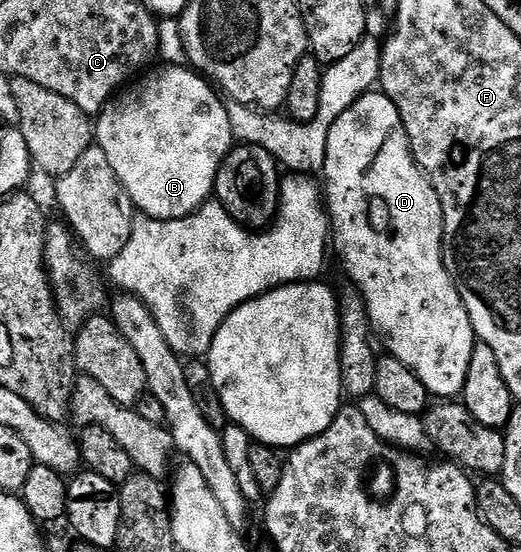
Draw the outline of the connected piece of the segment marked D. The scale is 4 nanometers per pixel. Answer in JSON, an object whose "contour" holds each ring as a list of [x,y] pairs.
{"contour":[[[367,92],[361,94],[349,108],[343,112],[332,124],[328,132],[326,141],[326,163],[320,172],[321,177],[326,177],[324,182],[324,205],[326,213],[330,219],[330,229],[332,231],[333,249],[338,249],[338,254],[342,257],[342,266],[346,269],[346,274],[355,282],[356,290],[366,303],[366,311],[369,314],[371,327],[375,331],[382,333],[382,338],[386,341],[389,357],[395,358],[404,364],[419,378],[420,382],[430,396],[438,400],[454,400],[459,397],[468,380],[468,364],[472,364],[472,352],[476,335],[472,328],[470,314],[464,308],[464,300],[448,272],[448,268],[442,259],[442,233],[444,232],[444,216],[442,215],[442,205],[440,196],[436,188],[427,178],[417,162],[414,161],[414,153],[410,150],[410,137],[404,128],[404,120],[396,108],[396,104],[388,95],[381,92]]]}

